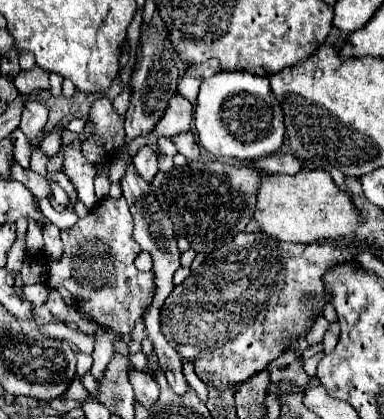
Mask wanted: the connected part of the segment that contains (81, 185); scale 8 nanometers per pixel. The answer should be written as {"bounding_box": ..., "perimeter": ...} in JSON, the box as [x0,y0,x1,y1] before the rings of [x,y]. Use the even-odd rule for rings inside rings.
{"bounding_box":[62,148,98,208],"perimeter":[[[66,148],[64,156],[66,156],[66,162],[64,162],[64,170],[62,172],[74,184],[74,188],[78,192],[78,200],[86,208],[92,208],[96,204],[96,200],[98,200],[96,194],[94,194],[94,176],[96,176],[94,166],[82,156],[80,150]]]}

